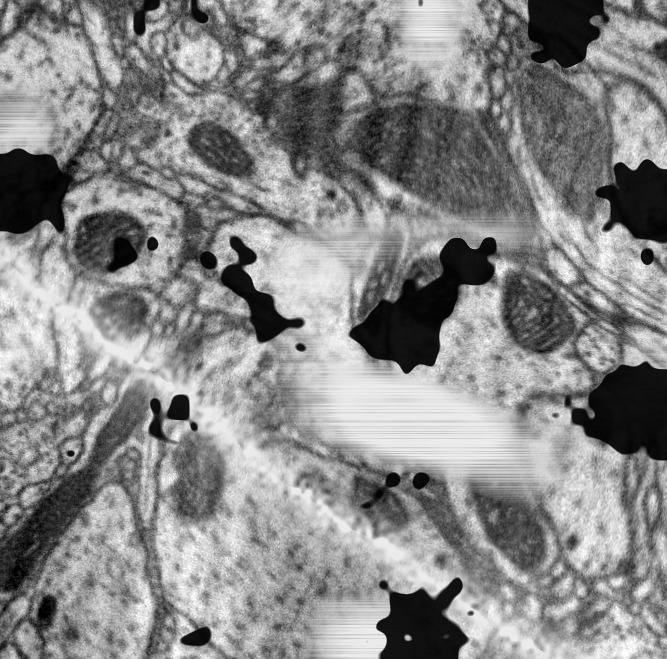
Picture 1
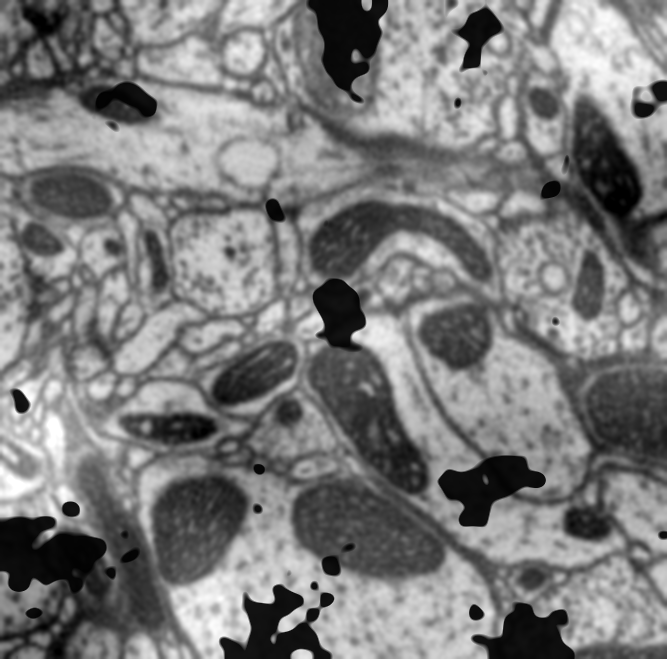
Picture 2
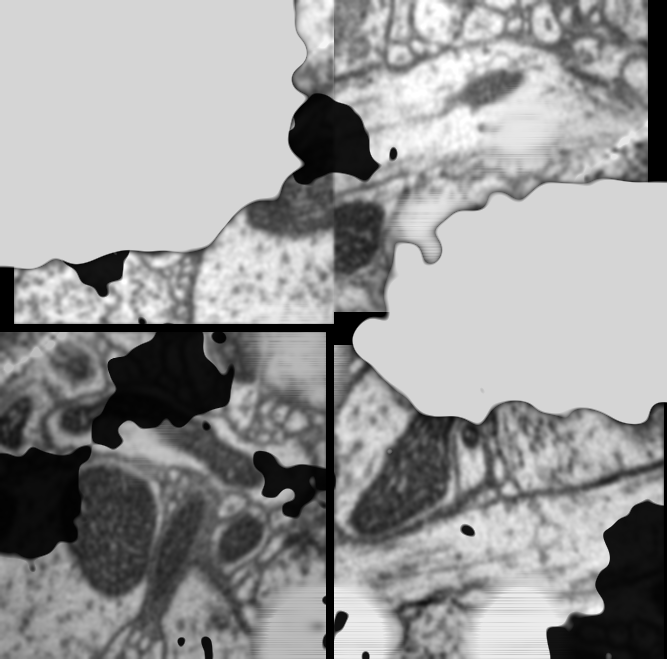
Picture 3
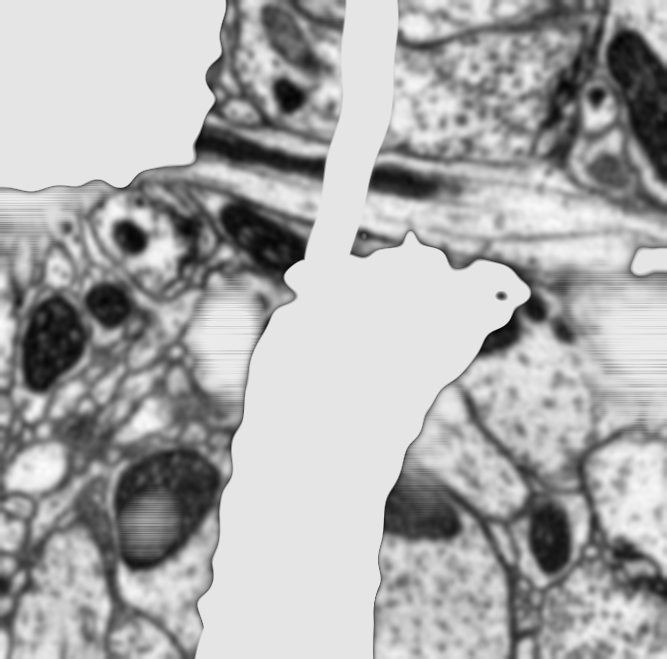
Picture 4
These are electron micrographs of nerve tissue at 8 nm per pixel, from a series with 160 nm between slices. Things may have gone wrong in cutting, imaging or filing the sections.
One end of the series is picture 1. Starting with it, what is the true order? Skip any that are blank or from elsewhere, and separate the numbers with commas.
1, 4, 3, 2

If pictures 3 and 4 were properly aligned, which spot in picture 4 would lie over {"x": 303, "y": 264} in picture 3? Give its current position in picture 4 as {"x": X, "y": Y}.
{"x": 405, "y": 574}

